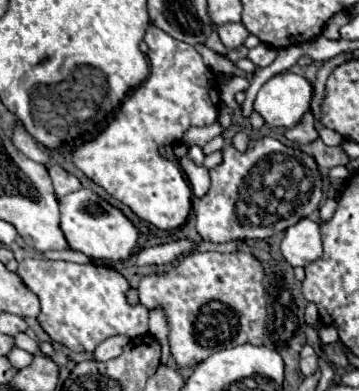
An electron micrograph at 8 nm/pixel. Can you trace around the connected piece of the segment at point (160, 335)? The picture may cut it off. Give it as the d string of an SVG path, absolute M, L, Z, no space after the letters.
M160 307L150 311L148 333L160 343L160 347L162 347L162 363L166 363L168 357L170 357L170 345L168 345L168 321L166 321L166 313L164 313Z

